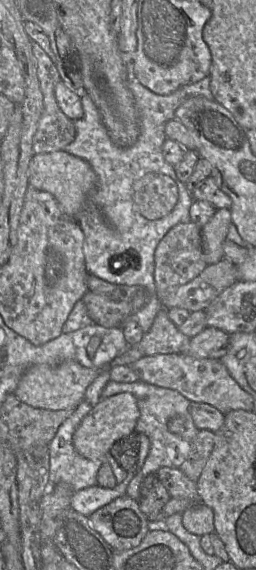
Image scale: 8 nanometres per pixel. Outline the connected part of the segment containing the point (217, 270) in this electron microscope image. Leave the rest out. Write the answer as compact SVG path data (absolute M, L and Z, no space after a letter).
M221 259L216 264L207 265L197 277L161 298L161 303L165 308L177 307L190 313L205 310L224 289L238 280L237 266Z

